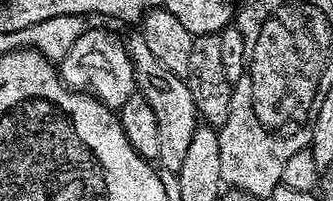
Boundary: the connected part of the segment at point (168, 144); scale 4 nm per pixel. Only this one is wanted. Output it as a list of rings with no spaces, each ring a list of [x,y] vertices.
[[[133,31],[127,37],[129,58],[133,60],[133,74],[137,84],[136,92],[143,94],[147,103],[151,103],[151,111],[155,111],[155,120],[159,123],[159,155],[157,161],[161,169],[177,170],[183,167],[183,158],[195,139],[195,131],[199,124],[195,99],[191,99],[191,91],[184,77],[175,75],[175,71],[167,71],[159,58],[147,47],[140,32]]]

